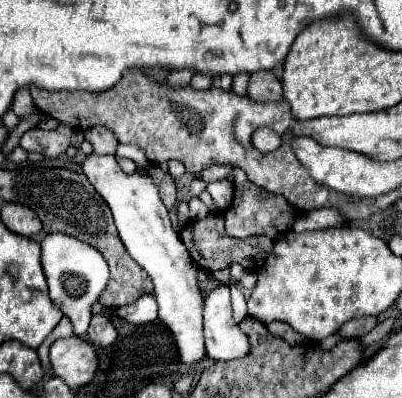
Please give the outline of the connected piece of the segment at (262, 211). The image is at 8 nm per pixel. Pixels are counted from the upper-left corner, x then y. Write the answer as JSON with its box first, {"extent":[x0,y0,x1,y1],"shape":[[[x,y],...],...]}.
{"extent":[223,168,297,240],"shape":[[[237,168],[235,170],[235,198],[233,198],[233,204],[229,206],[229,210],[223,216],[225,216],[227,234],[231,234],[235,238],[267,236],[267,238],[273,240],[273,238],[279,238],[279,234],[285,234],[285,232],[291,230],[291,226],[293,226],[293,222],[297,218],[297,212],[283,196],[275,196],[275,194],[255,186],[243,174],[243,170]]]}

